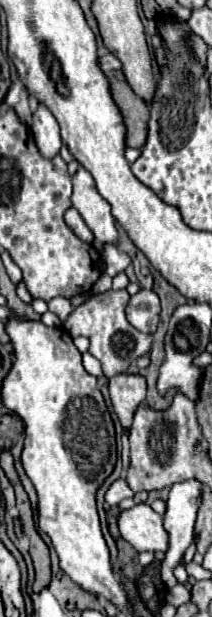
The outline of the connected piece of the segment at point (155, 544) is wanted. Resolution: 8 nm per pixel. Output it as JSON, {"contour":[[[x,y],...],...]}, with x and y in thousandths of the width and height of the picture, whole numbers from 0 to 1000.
{"contour":[[[646,817],[561,836],[571,869],[646,895],[788,895],[797,865],[769,856],[769,836],[722,830],[703,817]]]}

